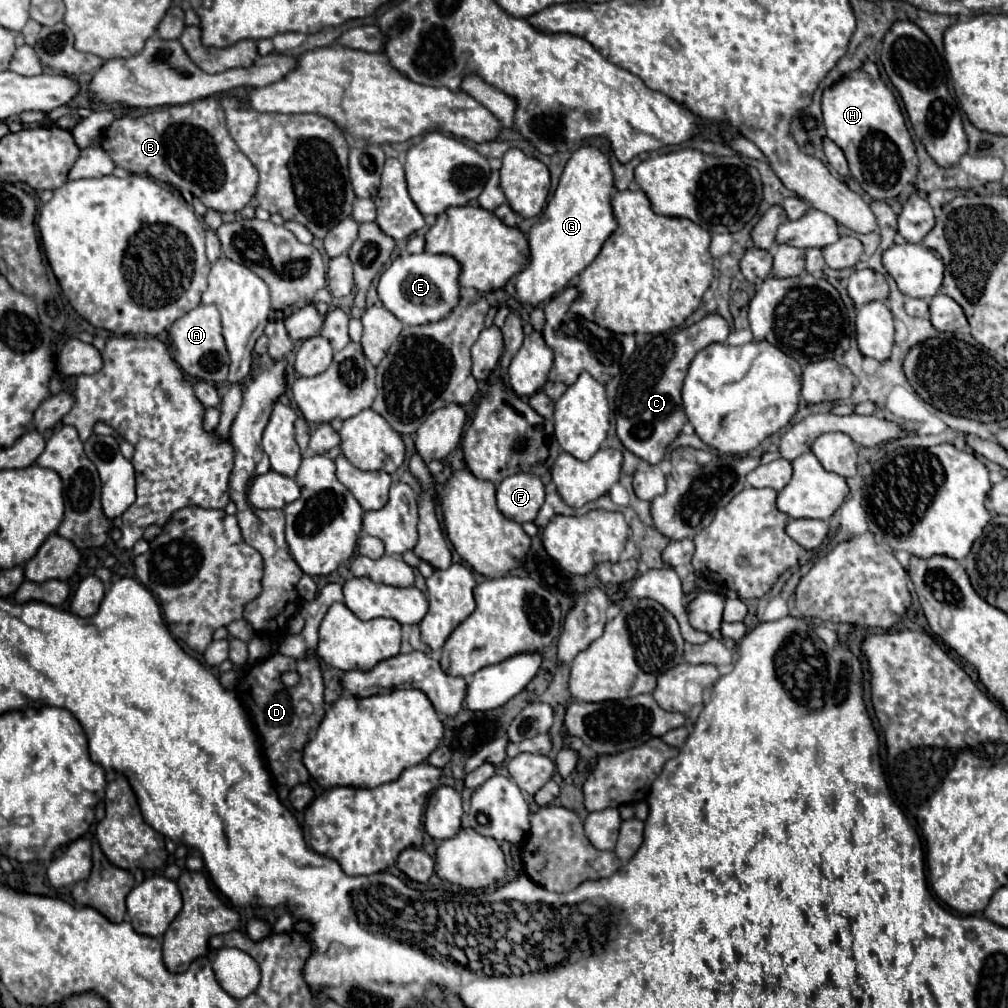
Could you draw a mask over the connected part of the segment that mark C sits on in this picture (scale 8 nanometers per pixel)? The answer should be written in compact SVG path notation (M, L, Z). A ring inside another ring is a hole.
M707 315L699 323L655 335L625 367L615 401L615 425L621 443L641 457L643 461L657 465L663 461L665 451L671 441L677 439L683 425L687 423L681 387L693 357L711 343L725 343L729 335L729 325L719 315Z

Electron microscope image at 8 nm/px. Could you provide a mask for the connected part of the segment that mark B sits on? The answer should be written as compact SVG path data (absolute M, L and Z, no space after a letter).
M213 97L199 99L199 101L187 103L187 105L153 109L153 111L147 111L137 117L131 117L131 115L119 117L103 131L101 147L109 153L109 157L115 161L117 167L123 167L123 169L127 169L131 173L139 173L139 175L151 175L151 177L171 183L171 185L183 183L183 187L187 187L205 207L221 211L221 213L241 211L257 191L259 173L253 167L253 163L235 145L233 137L227 131L225 113L223 113L219 101Z

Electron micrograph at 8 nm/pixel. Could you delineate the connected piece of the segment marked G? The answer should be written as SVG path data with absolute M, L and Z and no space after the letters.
M593 145L577 149L563 169L555 195L545 207L545 215L539 217L527 235L531 263L517 275L515 281L517 299L521 303L537 305L549 301L599 255L607 237L617 229L617 221L611 209L613 191L615 177L609 155Z

